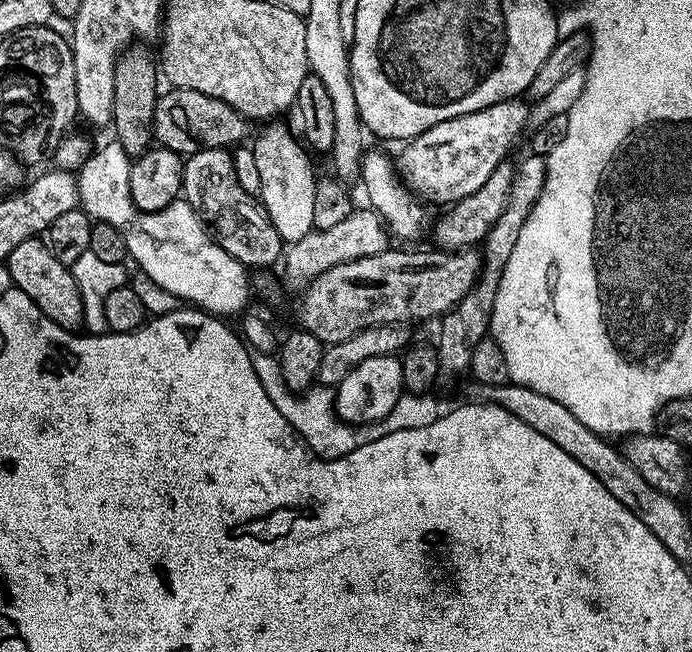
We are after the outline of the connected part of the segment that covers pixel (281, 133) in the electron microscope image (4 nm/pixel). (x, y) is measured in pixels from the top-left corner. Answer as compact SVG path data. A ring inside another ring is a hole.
M280 122L269 123L269 128L257 138L256 144L253 143L250 149L261 178L259 203L278 230L280 239L291 242L306 238L306 234L313 231L314 194L318 176L317 173L312 173L312 160L304 153L303 146L292 137L291 130L276 123Z

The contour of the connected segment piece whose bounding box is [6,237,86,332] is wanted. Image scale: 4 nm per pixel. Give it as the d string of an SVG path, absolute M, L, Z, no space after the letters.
M32 237L18 246L8 255L8 275L11 283L27 295L25 296L39 311L47 317L49 323L62 326L68 331L79 331L86 320L81 291L78 290L77 280L71 267L58 261L48 248L47 241L41 237Z

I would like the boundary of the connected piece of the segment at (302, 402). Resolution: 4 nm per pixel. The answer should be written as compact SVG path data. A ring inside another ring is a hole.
M267 374L261 375L260 381L262 382L262 390L266 390L270 402L274 402L278 414L282 414L282 418L286 418L288 425L300 435L300 439L316 453L319 459L326 461L342 458L346 454L358 450L363 444L374 442L391 432L410 430L411 428L424 428L428 424L429 417L433 415L432 404L428 401L428 398L413 399L416 400L413 404L408 401L411 399L402 398L397 402L394 410L385 420L375 424L353 426L345 424L336 415L334 392L331 387L313 386L303 395L300 395L290 391L286 386L286 382L279 374L272 374L272 376L267 376Z

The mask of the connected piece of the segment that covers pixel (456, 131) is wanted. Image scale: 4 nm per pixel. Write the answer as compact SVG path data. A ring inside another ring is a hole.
M513 98L503 100L497 104L489 104L487 108L462 114L458 118L450 118L446 122L438 122L438 126L430 126L422 134L415 136L413 140L407 141L398 156L398 168L402 173L402 180L407 187L411 188L417 197L425 201L433 200L436 204L451 206L457 200L466 198L494 174L494 170L509 155L512 143L520 136L520 131L530 124L529 105L523 104L523 99Z

